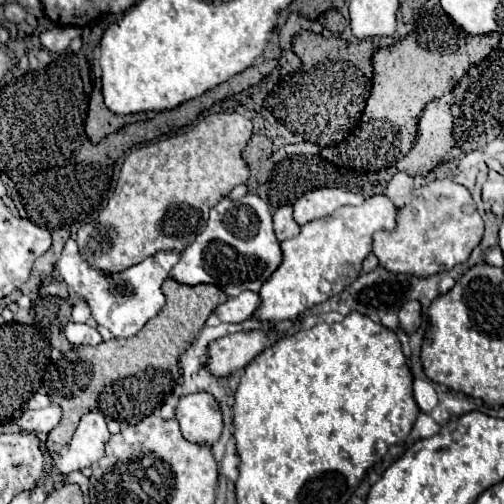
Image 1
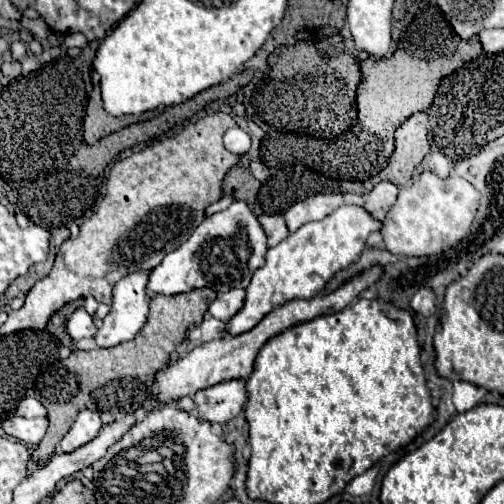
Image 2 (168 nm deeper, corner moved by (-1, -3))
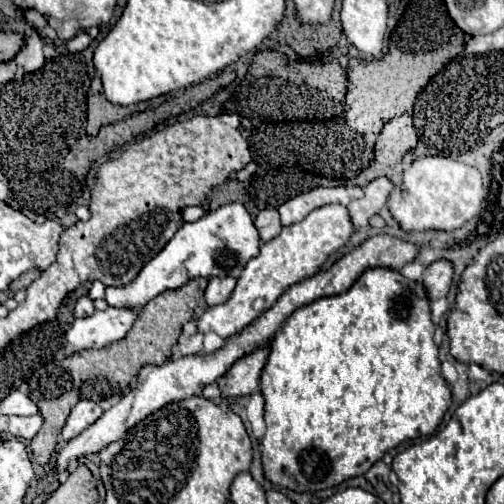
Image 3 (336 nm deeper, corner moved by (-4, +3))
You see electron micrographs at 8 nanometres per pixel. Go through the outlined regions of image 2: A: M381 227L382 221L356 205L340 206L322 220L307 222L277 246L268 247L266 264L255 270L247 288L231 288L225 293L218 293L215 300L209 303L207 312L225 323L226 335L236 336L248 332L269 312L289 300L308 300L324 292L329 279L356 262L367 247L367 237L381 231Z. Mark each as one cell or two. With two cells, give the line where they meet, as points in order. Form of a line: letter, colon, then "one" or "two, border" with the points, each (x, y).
A: two, border (244, 289), (242, 306), (225, 323)

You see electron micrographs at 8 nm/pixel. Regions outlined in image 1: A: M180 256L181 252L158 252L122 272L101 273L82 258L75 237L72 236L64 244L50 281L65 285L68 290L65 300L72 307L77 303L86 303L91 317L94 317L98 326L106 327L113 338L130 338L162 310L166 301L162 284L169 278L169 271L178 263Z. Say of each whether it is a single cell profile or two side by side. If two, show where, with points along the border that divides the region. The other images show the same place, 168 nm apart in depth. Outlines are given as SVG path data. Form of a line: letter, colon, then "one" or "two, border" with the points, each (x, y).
A: one

